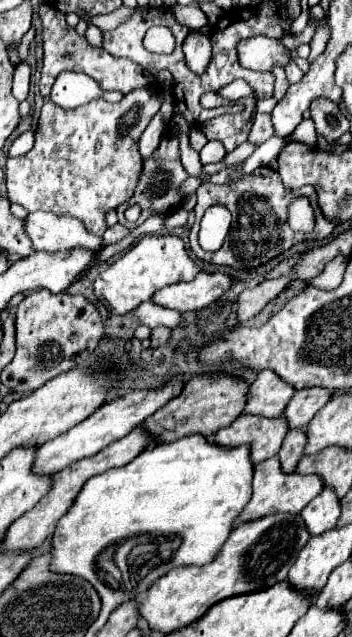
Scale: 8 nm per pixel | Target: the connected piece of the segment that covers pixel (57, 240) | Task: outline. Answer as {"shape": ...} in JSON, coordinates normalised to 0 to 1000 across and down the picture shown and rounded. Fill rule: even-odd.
{"shape":[[[94,333],[71,342],[71,361],[88,370],[99,392],[190,396],[236,389],[281,396],[304,383],[287,370],[264,370],[241,361],[236,349],[207,339],[156,339],[151,333]]]}

